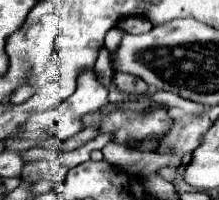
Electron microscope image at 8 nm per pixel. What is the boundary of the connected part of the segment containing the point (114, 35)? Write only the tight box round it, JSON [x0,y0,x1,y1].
[105,27,125,71]

